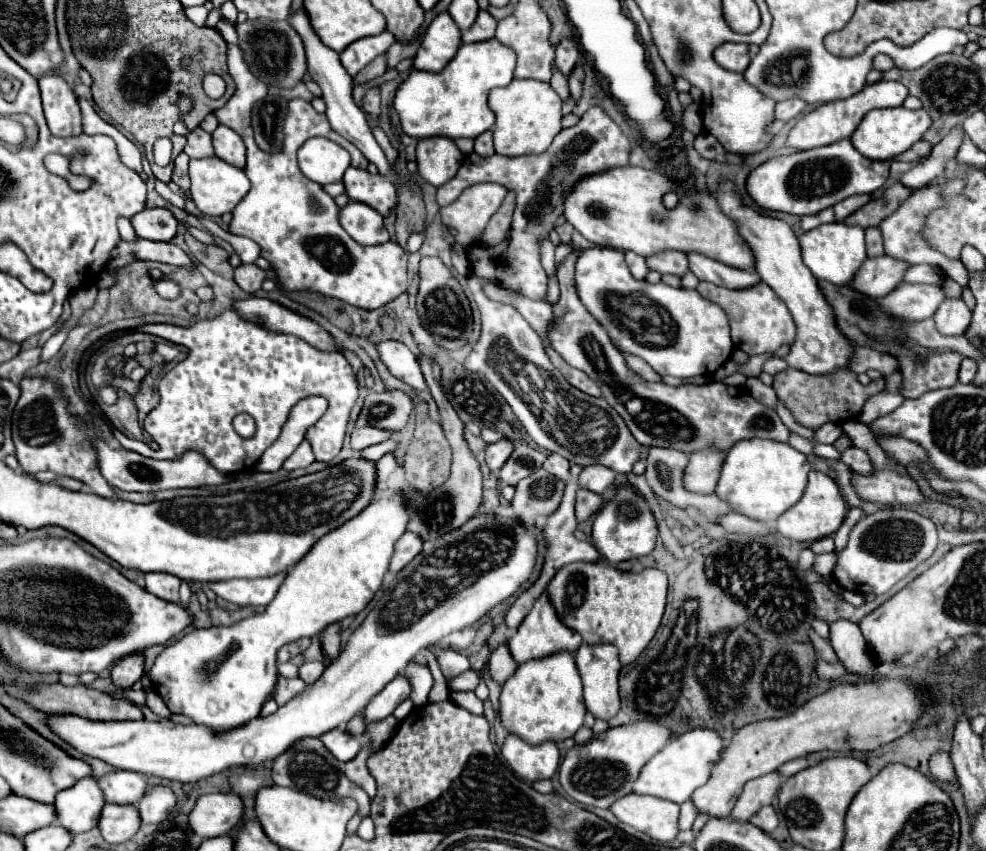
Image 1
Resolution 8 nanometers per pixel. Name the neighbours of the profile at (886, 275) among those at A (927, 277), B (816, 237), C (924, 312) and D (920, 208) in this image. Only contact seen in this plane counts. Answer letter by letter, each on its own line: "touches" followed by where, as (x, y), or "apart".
A: touches (906, 272)
B: touches (859, 271)
C: touches (892, 290)
D: touches (898, 258)

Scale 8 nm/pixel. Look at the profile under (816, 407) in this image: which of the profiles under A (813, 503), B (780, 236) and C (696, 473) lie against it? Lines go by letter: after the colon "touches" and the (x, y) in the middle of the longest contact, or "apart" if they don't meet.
A: apart
B: touches (817, 375)
C: apart

